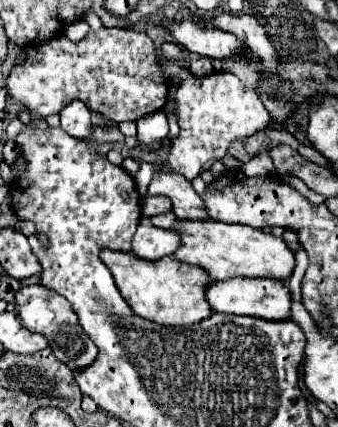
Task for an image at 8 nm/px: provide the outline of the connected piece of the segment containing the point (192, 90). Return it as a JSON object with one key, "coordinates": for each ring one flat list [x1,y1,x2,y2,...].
{"coordinates":[[179,68,183,76,183,82,179,90,173,90,173,84,169,84,169,92,177,98,177,114,179,114,179,136,171,141,171,154,169,154,169,166,183,174,187,180,193,180,199,176,203,166,211,160,221,160,227,152,227,146,235,138,245,138,255,134,257,130,265,128,269,124,269,112,261,104,257,92,253,86,243,84,235,74,231,72,219,72,211,76,197,78,189,72,189,68]]}

